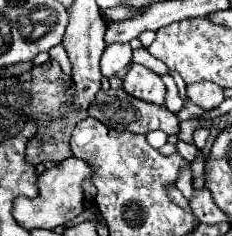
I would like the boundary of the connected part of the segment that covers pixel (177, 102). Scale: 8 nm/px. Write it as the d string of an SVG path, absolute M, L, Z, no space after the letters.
M163 74L161 76L161 80L163 80L163 84L167 86L167 98L165 98L165 106L175 114L175 112L179 112L181 108L183 108L183 100L179 98L179 92L177 92L177 86L175 86L175 82L173 82L173 78L169 76L169 74Z

